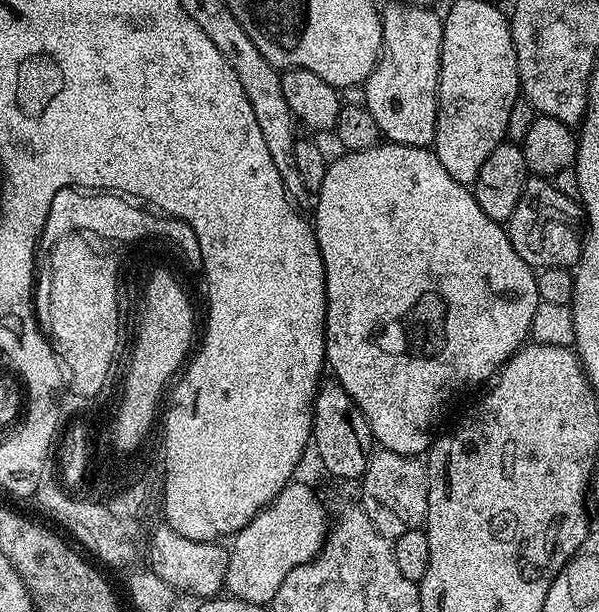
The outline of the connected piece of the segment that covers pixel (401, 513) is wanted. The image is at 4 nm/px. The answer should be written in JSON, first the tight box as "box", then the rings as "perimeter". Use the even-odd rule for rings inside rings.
{"box":[360,449,429,540],"perimeter":[[[375,449],[371,453],[368,468],[360,479],[362,511],[385,538],[393,540],[404,536],[404,532],[417,530],[426,521],[429,479],[425,465],[417,457]]]}

